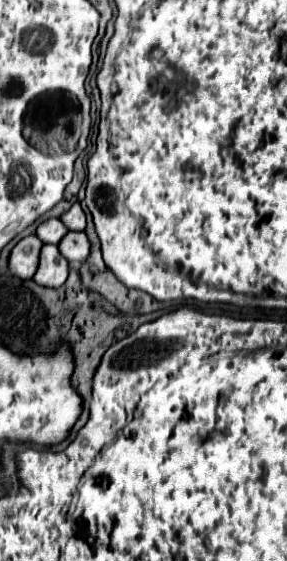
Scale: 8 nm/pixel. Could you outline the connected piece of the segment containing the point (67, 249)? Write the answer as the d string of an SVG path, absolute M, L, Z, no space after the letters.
M69 231L67 237L63 237L63 243L59 243L59 251L69 263L81 265L89 259L91 243L89 243L85 233L71 233Z

